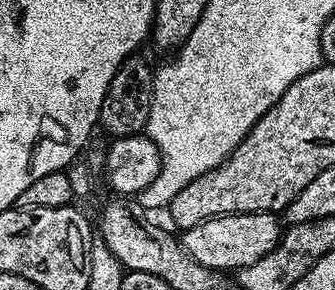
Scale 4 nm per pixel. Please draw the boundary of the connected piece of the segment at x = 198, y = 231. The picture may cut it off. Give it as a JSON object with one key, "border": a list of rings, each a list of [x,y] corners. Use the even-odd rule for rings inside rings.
{"border":[[[225,213],[223,217],[209,217],[204,223],[196,223],[196,227],[181,234],[182,250],[192,259],[196,259],[196,263],[209,269],[219,271],[247,269],[252,263],[256,263],[256,259],[264,259],[264,255],[268,255],[268,251],[275,249],[282,240],[284,229],[283,226],[278,226],[278,220],[273,213]]]}

